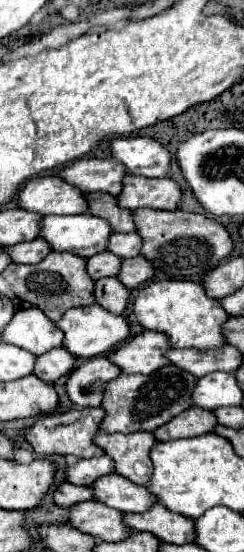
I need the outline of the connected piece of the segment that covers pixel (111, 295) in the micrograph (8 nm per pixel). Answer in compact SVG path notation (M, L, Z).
M103 278L95 282L95 300L113 314L123 314L131 298L131 290L119 278Z

